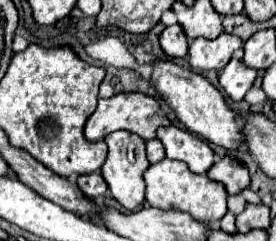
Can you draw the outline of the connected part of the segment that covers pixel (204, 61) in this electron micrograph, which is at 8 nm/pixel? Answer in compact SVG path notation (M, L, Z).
M224 32L214 40L196 38L188 46L188 64L192 70L222 70L238 48L242 48L240 38Z

